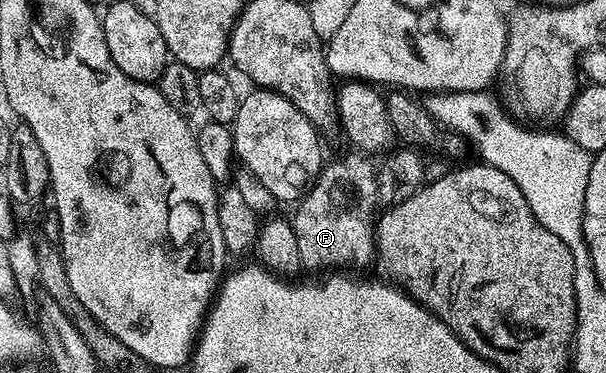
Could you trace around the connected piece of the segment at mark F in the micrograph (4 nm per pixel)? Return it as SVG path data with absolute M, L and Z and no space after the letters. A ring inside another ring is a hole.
M363 153L343 155L326 164L320 171L318 179L311 184L306 195L294 204L295 215L290 216L293 233L297 233L297 249L299 262L306 267L331 267L327 269L359 269L367 267L377 259L375 249L375 228L373 216L377 208L377 181L375 180L376 164L370 163L368 156Z

